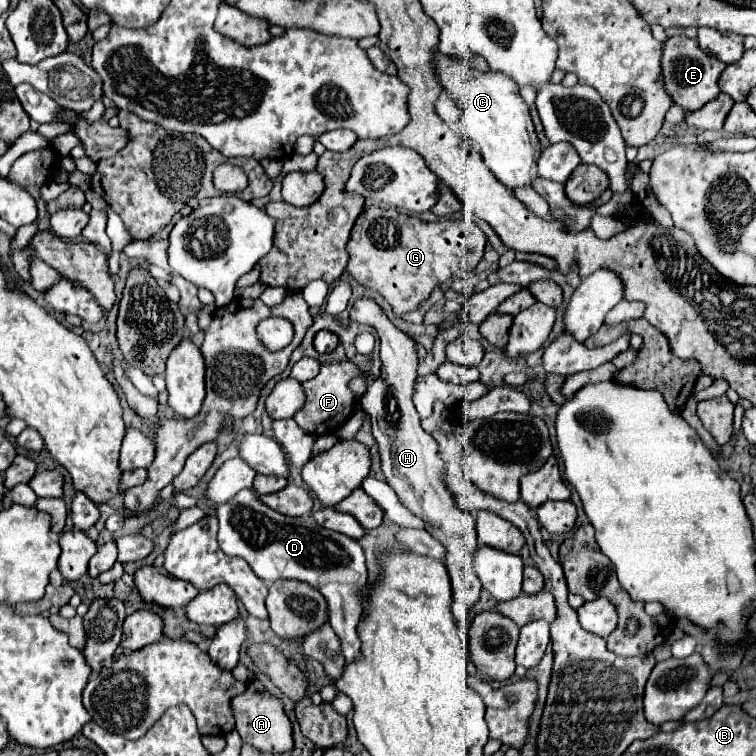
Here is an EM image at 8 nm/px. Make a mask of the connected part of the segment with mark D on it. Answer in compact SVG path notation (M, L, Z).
M249 489L237 493L227 505L217 509L219 519L219 547L227 555L243 557L257 577L267 583L277 579L297 579L313 585L323 593L331 611L331 625L341 641L345 661L359 661L361 649L357 647L357 623L363 607L359 589L367 583L367 567L361 545L337 531L325 529L315 523L313 515L287 517L267 505Z

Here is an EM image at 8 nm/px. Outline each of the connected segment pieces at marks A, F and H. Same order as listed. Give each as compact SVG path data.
M251 683L251 687L243 695L231 699L231 707L235 717L235 729L247 745L259 749L261 753L283 753L293 749L293 725L283 711L283 701L279 697Z
M351 361L323 363L319 375L303 383L303 389L305 389L307 399L305 399L303 409L293 417L293 419L297 421L297 425L299 425L303 431L313 433L313 435L335 433L337 427L339 427L339 423L353 413L353 409L355 409L355 405L357 405L357 401L359 401L359 397L349 389L349 381L355 379L357 375L363 375L365 381L373 379L371 375L367 375L365 371L361 371L361 369L359 369L355 363L351 363Z
M361 299L353 305L351 319L373 325L381 339L381 375L367 387L361 399L361 407L371 417L373 437L379 443L379 457L385 481L397 493L399 501L407 509L411 509L411 513L419 515L427 525L427 531L433 533L433 537L439 539L439 543L443 543L443 547L447 549L445 565L453 585L453 615L459 625L465 625L471 621L469 613L473 611L473 605L477 603L481 591L479 577L473 573L473 569L469 569L471 557L477 549L475 519L469 511L463 513L457 507L455 497L449 493L445 485L447 463L439 457L439 443L433 439L431 433L421 427L419 415L411 403L413 381L417 377L415 341L395 329L393 323L381 313L381 309L369 299Z

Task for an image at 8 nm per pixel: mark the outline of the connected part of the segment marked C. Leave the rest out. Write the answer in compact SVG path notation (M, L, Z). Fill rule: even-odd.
M439 53L435 63L435 73L441 87L453 95L461 109L461 129L473 143L479 145L485 165L491 169L491 173L503 185L507 185L507 189L515 191L517 187L533 187L533 179L539 175L537 161L541 155L541 143L537 139L529 107L523 103L515 81L497 71L479 73L467 67L465 61Z

